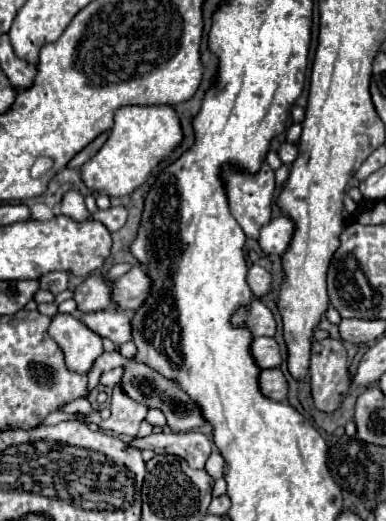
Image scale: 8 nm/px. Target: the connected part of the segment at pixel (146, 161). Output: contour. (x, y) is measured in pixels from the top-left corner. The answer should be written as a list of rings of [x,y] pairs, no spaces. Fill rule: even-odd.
[[[121,107],[115,113],[115,125],[111,127],[105,145],[97,151],[95,157],[81,165],[81,179],[95,193],[105,193],[109,197],[129,195],[147,181],[151,169],[161,159],[165,159],[181,143],[181,139],[181,125],[173,107]]]

